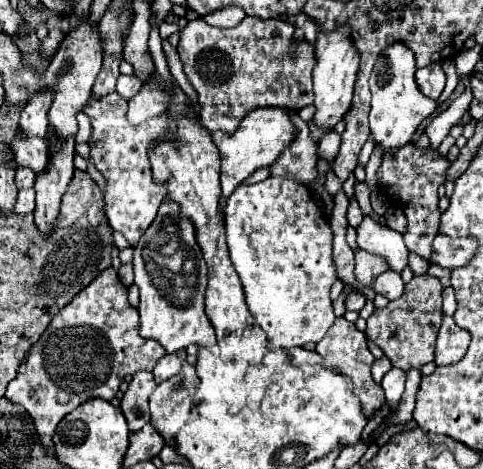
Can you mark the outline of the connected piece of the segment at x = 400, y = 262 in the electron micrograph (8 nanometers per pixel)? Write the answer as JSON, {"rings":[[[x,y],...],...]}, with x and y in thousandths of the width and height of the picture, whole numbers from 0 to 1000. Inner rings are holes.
{"rings":[[[754,461],[737,482],[737,520],[766,542],[791,546],[816,580],[832,580],[845,563],[845,533],[832,499],[783,478],[770,461]]]}

